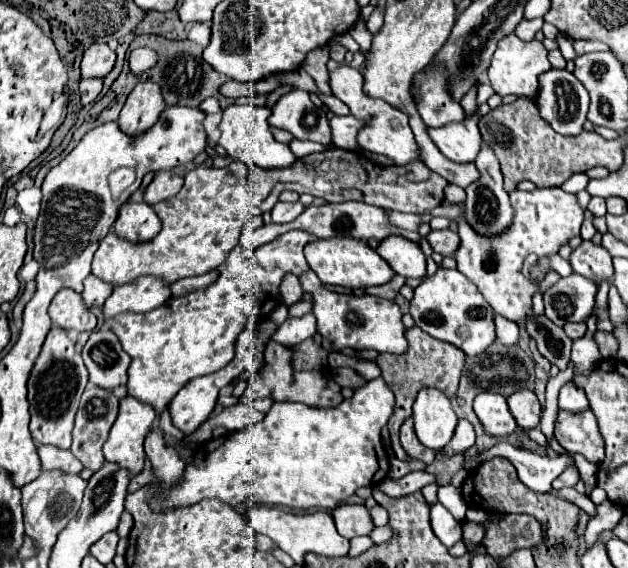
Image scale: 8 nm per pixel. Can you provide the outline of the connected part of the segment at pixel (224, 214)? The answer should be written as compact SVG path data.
M234 159L224 169L200 165L188 171L182 191L176 197L156 205L156 215L162 221L162 231L158 237L146 245L130 245L110 231L94 253L92 273L98 279L118 287L132 283L142 275L152 275L172 285L178 279L204 275L216 269L240 243L240 233L248 219L263 214L250 195L248 175L251 167Z

